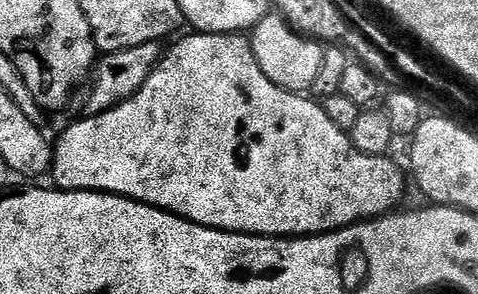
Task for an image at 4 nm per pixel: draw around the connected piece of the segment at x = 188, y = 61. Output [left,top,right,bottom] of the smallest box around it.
[50,31,404,237]

